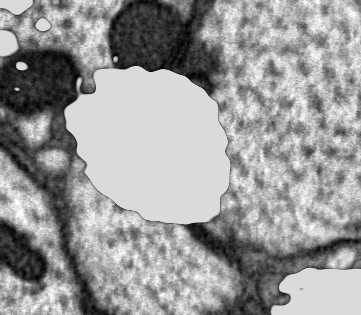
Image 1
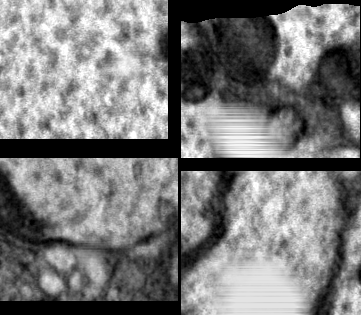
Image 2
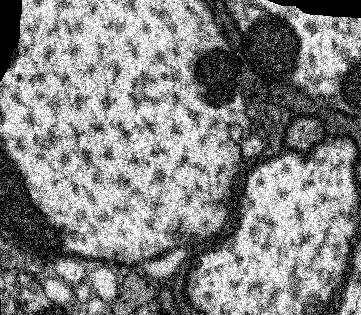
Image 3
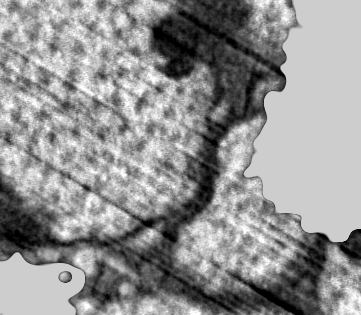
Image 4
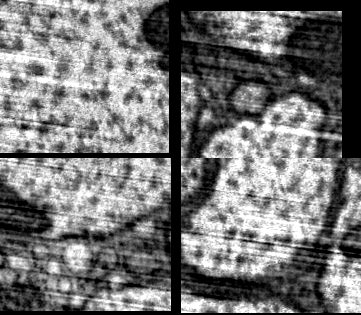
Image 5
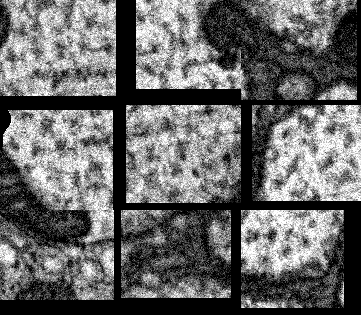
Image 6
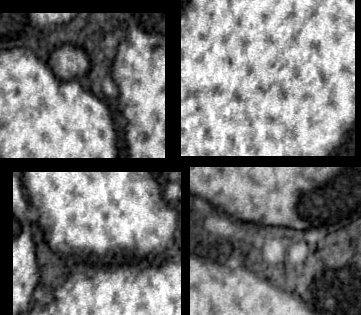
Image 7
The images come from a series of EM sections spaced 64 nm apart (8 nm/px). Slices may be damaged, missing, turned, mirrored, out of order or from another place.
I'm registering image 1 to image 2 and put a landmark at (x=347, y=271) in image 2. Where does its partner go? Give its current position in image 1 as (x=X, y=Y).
(x=56, y=262)

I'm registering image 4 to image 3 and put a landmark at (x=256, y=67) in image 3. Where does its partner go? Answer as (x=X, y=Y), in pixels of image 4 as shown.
(x=212, y=35)

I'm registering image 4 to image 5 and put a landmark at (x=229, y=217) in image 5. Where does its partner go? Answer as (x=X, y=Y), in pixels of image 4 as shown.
(x=230, y=220)

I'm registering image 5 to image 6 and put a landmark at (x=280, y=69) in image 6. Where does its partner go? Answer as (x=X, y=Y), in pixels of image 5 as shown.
(x=236, y=73)

